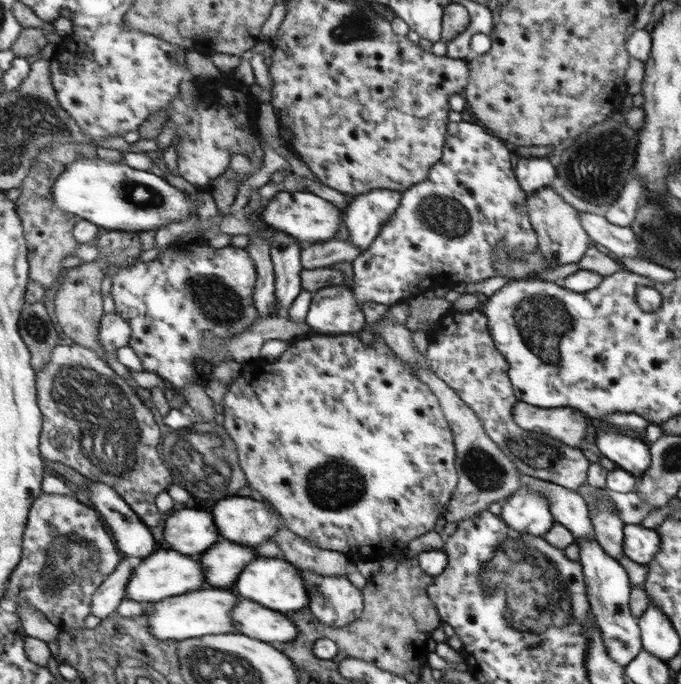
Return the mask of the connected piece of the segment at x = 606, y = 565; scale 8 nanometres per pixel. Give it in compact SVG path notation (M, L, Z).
M575 539L575 544L578 544L578 548L580 548L578 562L584 568L591 612L595 615L599 630L603 632L603 638L606 640L611 658L626 667L635 661L643 646L643 642L640 642L639 624L636 624L636 620L632 618L632 614L628 610L631 576L626 574L626 570L618 564L617 559L609 555L596 539Z

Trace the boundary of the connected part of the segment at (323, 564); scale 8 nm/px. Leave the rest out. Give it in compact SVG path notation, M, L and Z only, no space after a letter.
M288 527L280 529L279 532L276 533L276 536L272 537L271 541L276 542L278 548L280 548L280 553L277 556L279 559L286 559L296 567L302 568L302 570L316 571L316 573L320 575L348 576L348 567L354 563L344 553L316 547L316 545L312 544L310 539L302 538L294 534Z

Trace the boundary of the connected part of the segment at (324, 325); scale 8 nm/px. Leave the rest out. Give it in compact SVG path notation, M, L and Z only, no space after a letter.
M347 284L312 293L306 323L321 334L355 333L365 328L362 307Z

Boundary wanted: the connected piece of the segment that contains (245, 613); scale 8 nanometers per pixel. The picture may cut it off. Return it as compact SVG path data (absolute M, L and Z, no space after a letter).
M240 598L240 606L232 611L236 614L236 632L270 644L284 644L299 637L299 628L286 614L270 610L248 598Z

